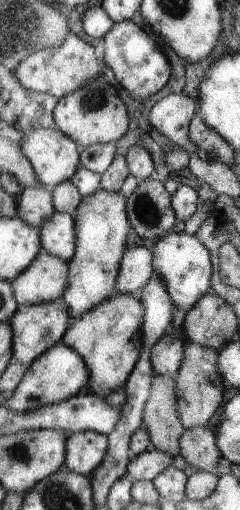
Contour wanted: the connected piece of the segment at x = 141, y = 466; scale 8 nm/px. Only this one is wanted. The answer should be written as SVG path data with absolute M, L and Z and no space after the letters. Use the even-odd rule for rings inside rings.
M151 449L143 452L140 456L134 457L130 463L128 474L134 480L153 481L158 478L176 460L173 454L162 449Z

